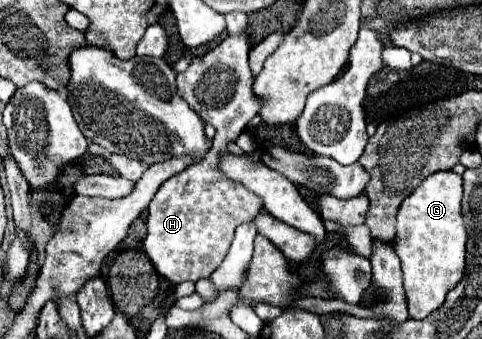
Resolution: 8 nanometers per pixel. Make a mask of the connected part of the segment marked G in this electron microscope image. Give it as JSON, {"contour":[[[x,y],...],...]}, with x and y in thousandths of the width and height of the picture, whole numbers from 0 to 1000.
{"contour":[[[927,501],[886,519],[828,608],[820,743],[836,791],[849,938],[878,944],[919,903],[923,867],[952,832],[965,796],[965,655],[956,637],[956,519]]]}

